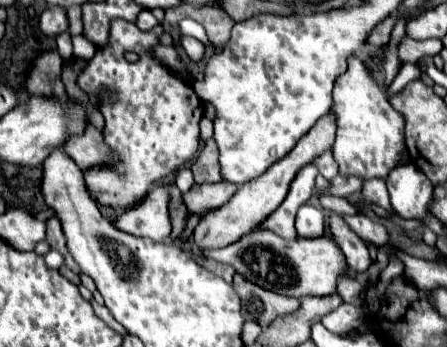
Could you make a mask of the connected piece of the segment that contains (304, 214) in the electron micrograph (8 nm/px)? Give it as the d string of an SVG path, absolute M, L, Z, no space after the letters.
M304 204L298 208L296 216L296 232L302 238L318 238L324 234L324 212L316 206Z

